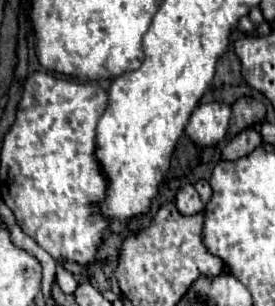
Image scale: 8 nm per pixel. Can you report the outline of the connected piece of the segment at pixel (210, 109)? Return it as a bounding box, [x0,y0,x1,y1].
[185,103,231,147]

